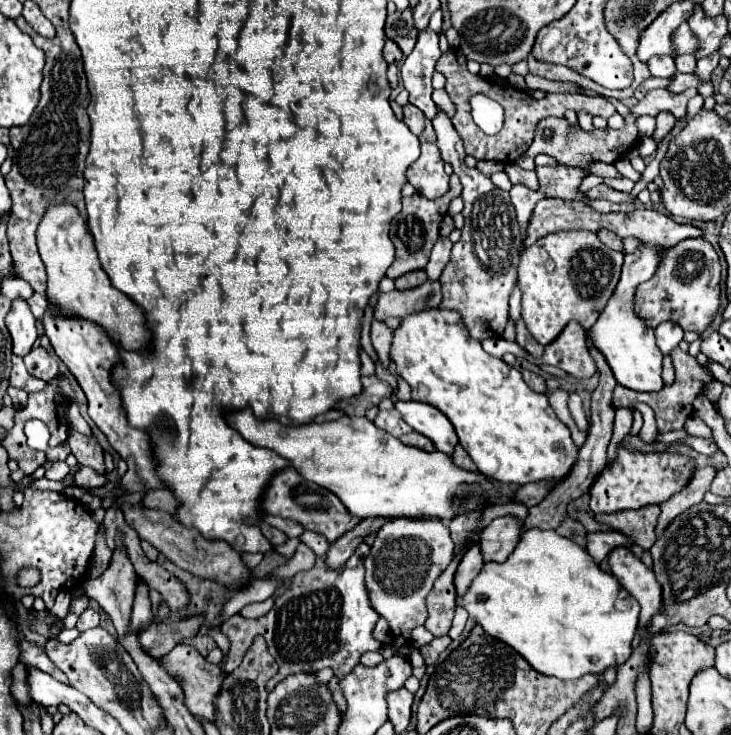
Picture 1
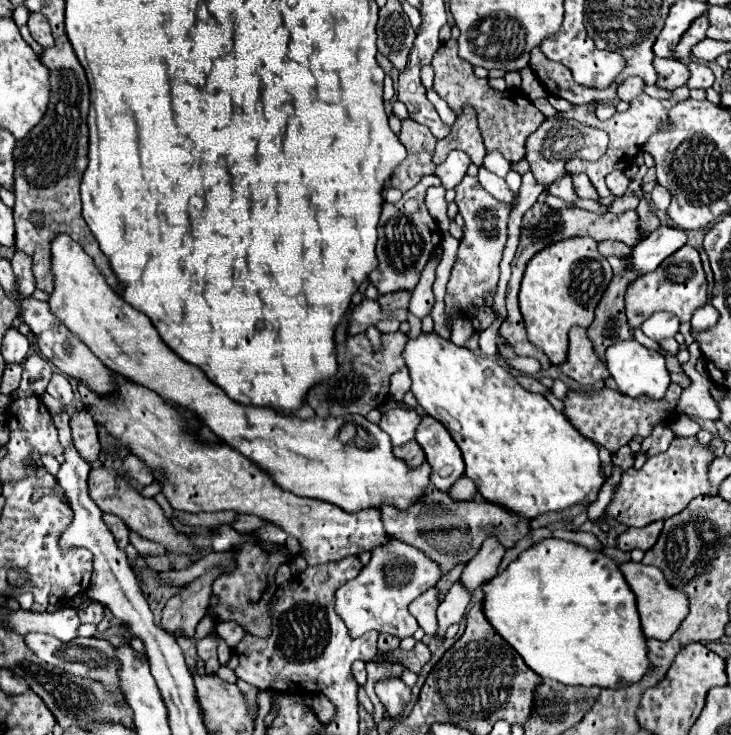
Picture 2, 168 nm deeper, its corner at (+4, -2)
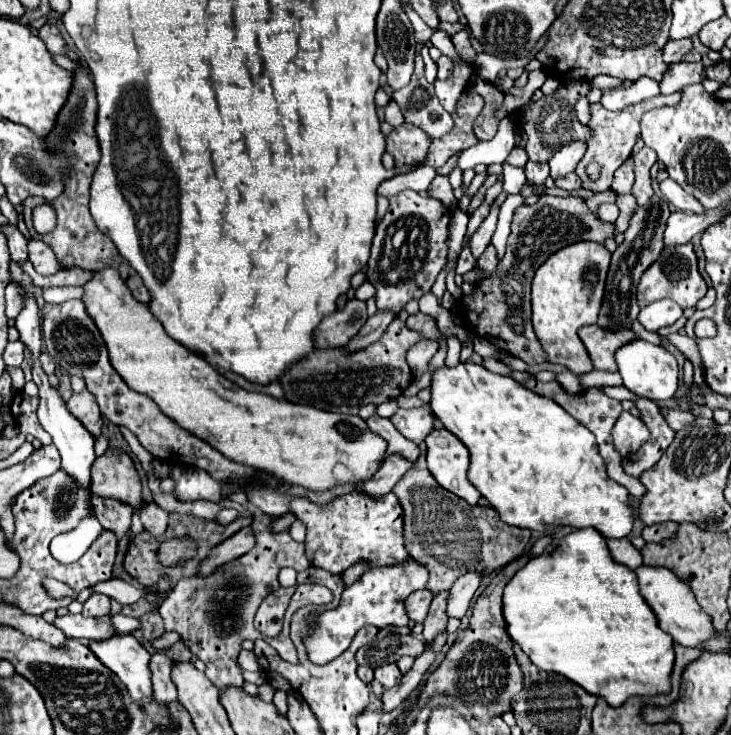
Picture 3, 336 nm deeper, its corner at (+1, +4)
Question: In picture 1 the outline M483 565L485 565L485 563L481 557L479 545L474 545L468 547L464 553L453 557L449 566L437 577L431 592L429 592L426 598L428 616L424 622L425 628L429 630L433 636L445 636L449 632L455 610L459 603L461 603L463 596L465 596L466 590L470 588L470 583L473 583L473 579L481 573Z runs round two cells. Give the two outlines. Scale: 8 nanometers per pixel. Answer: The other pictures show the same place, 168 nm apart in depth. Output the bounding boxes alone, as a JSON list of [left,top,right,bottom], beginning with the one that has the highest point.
[[454,545,485,603],[424,553,464,637]]

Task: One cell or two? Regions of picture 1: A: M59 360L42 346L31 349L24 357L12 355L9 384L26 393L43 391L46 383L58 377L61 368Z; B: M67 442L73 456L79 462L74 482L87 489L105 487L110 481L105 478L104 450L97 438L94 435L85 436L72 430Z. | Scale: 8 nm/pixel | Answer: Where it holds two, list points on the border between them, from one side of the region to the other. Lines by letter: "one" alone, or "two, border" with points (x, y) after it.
A: two, border (23, 357), (25, 368), (32, 375), (46, 382)
B: two, border (78, 467), (89, 466), (104, 475)

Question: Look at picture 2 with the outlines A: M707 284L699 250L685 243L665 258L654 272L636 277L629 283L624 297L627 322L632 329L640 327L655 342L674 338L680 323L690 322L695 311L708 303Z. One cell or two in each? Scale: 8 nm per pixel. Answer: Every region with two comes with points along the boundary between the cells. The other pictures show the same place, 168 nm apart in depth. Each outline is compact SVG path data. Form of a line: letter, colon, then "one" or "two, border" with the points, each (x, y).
A: two, border (680, 322), (672, 313), (662, 310), (650, 315), (639, 326)

